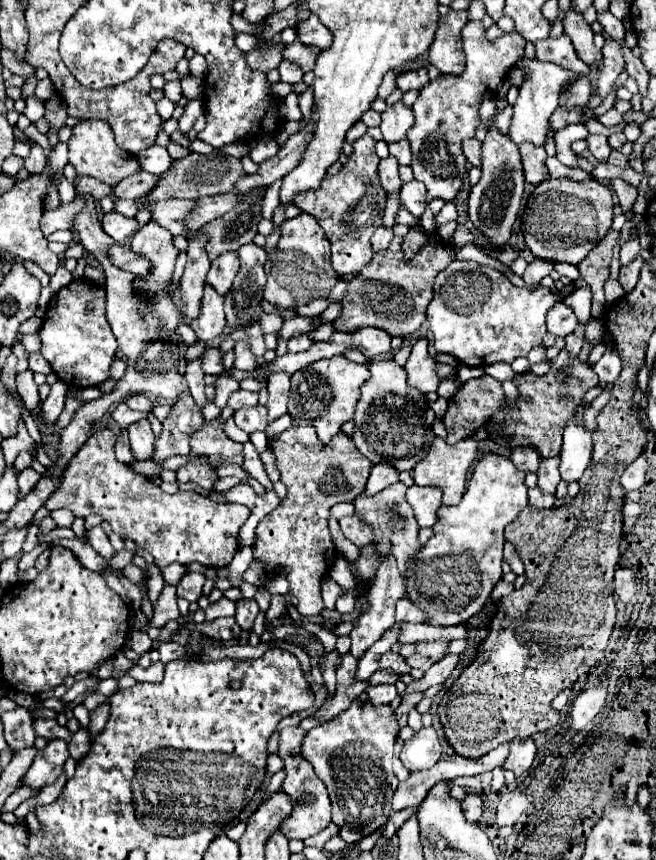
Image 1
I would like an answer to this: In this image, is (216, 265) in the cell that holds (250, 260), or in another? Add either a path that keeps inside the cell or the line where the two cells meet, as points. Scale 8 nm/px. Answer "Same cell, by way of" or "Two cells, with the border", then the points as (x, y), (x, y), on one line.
Two cells, with the border (224, 297), (234, 284), (240, 270), (240, 260), (236, 251)

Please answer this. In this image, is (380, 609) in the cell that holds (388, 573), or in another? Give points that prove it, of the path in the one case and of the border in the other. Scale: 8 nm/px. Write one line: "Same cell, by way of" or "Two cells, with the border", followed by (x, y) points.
Same cell, by way of (383, 590)

